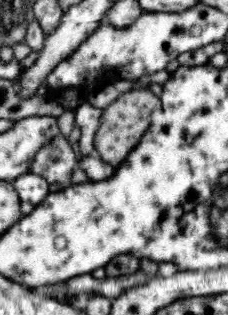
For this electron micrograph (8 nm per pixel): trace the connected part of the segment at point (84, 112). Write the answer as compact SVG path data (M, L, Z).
M88 102L78 106L75 111L75 126L80 128L79 138L80 155L98 156L97 150L93 147L93 140L98 127L101 125L101 118L104 116L104 109L92 107Z

